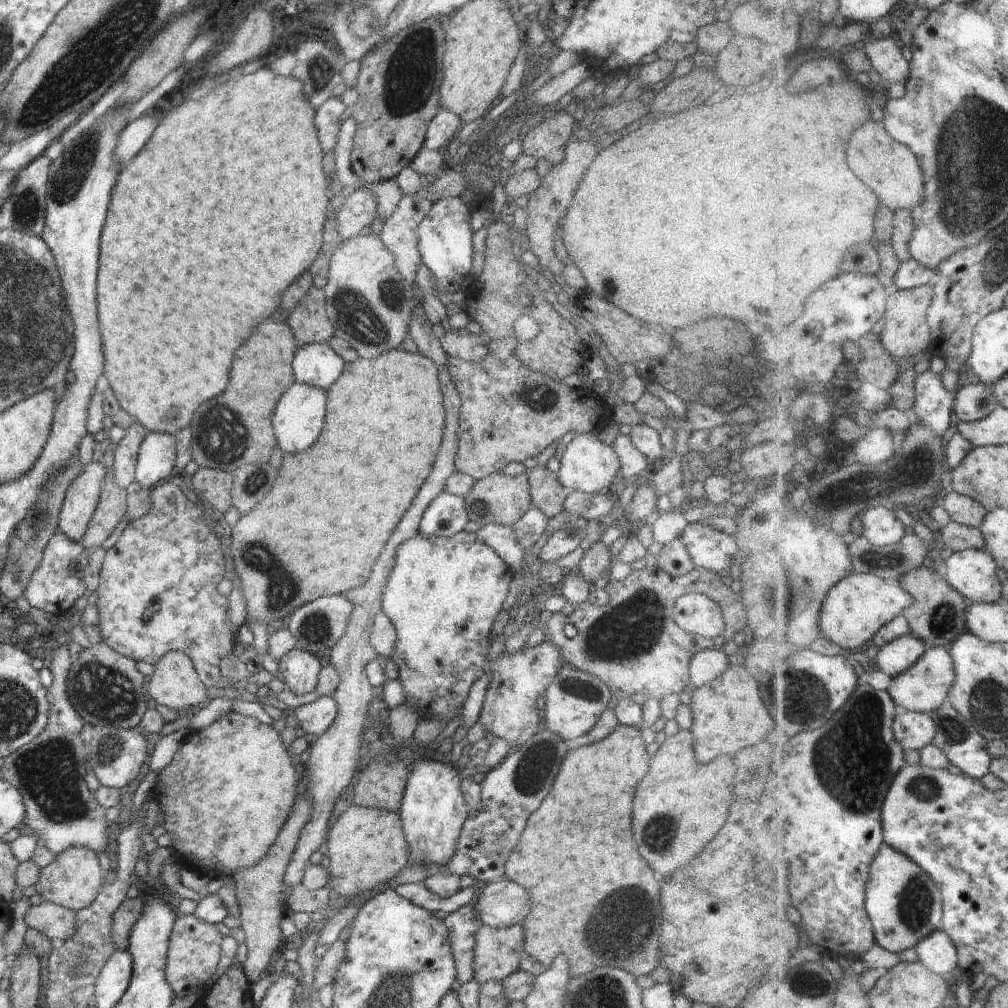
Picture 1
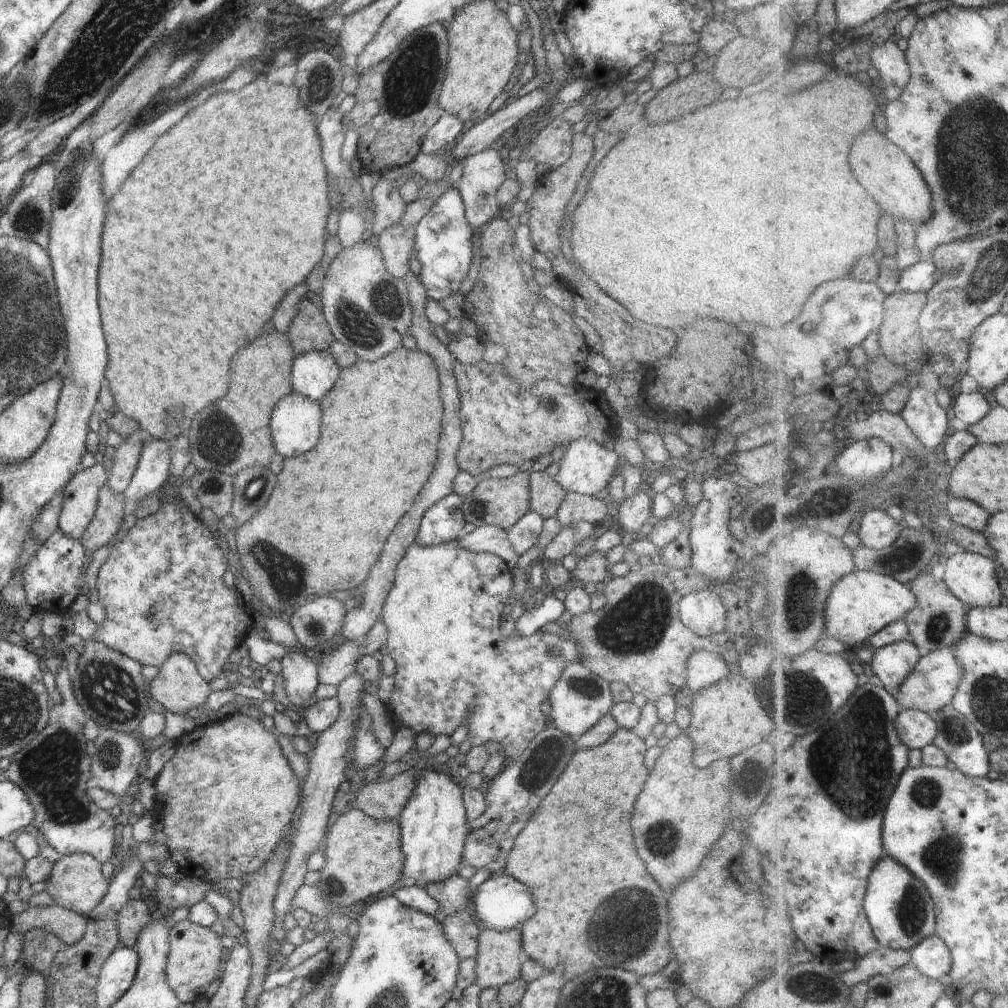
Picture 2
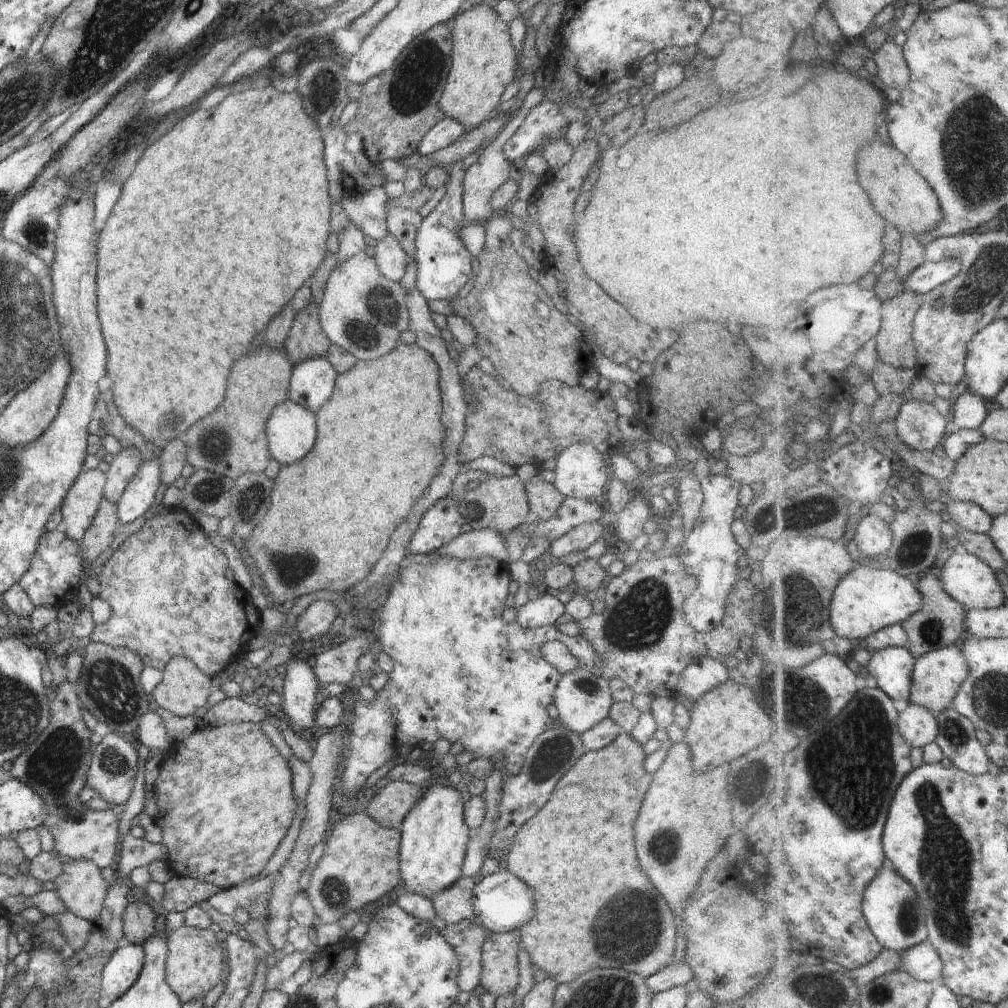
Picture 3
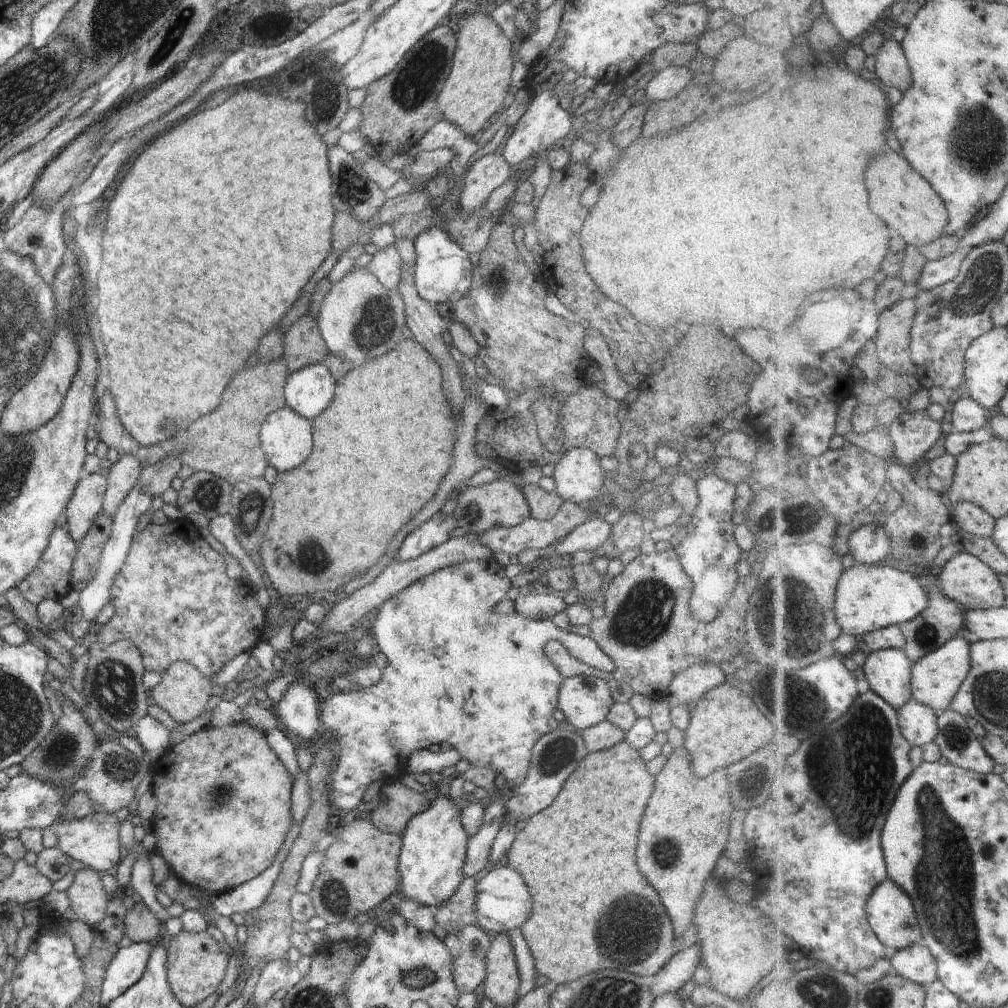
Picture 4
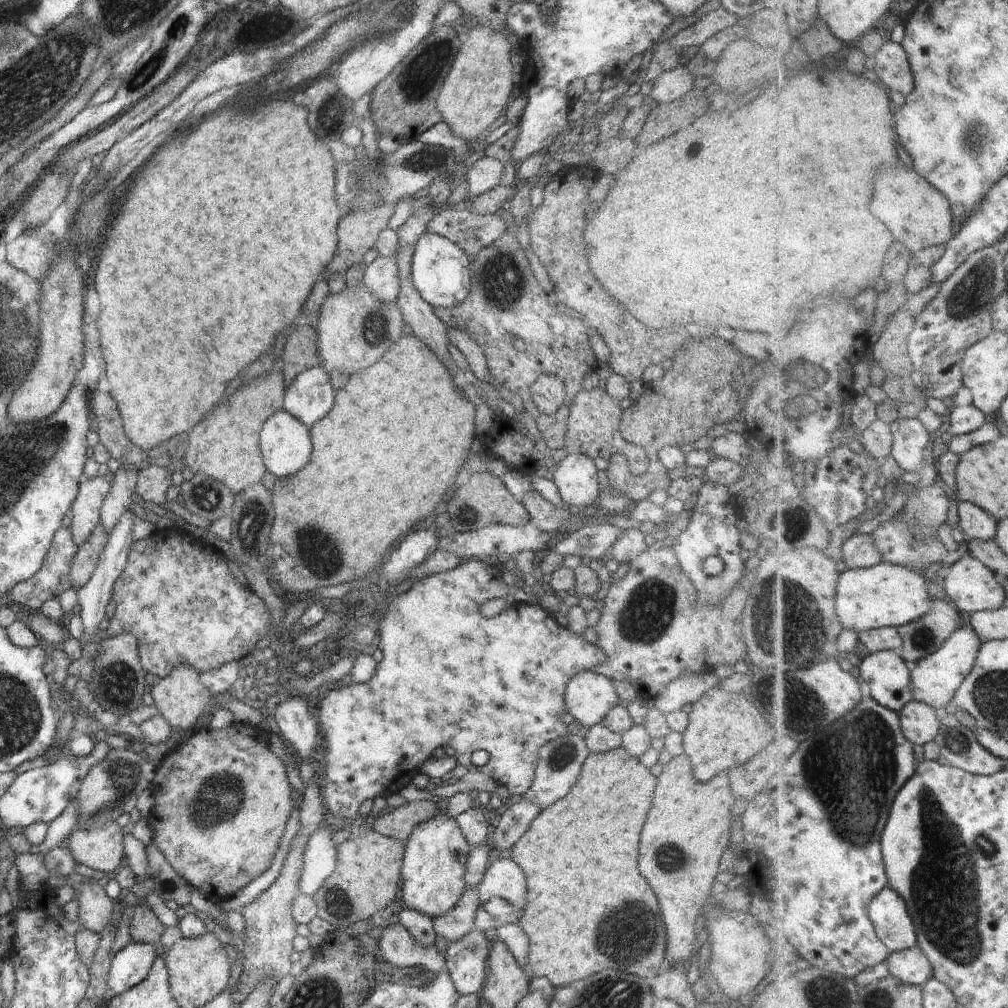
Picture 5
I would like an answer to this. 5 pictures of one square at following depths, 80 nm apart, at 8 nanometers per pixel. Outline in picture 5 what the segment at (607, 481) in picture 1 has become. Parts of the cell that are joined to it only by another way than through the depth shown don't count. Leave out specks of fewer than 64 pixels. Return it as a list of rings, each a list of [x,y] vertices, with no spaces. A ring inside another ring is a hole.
[[[570,453],[556,465],[553,481],[554,484],[556,484],[561,499],[566,506],[570,509],[579,511],[596,502],[598,494],[602,490],[596,475],[598,471],[599,470],[597,469],[593,458],[590,458],[585,454]]]

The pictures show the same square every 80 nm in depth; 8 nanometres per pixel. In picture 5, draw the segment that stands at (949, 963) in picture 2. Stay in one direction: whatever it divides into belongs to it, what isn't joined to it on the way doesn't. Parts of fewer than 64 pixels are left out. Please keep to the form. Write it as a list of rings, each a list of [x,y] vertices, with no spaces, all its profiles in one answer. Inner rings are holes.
[[[920,944],[908,950],[893,951],[888,963],[892,974],[911,985],[924,988],[935,977],[935,968]]]

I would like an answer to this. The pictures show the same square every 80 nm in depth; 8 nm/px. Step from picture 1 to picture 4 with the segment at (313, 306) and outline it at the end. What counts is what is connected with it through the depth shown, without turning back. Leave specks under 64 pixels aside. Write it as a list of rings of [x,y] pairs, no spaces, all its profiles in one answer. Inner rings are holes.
[[[311,312],[296,320],[283,336],[283,359],[288,372],[302,370],[306,366],[324,364],[329,357],[328,348],[320,336],[317,320]]]

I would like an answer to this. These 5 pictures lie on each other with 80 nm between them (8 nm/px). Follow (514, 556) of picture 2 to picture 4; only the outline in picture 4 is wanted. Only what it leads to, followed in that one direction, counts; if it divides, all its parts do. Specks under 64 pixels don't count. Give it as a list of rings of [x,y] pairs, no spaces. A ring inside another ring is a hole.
[[[465,535],[461,538],[449,539],[444,544],[439,545],[437,548],[430,550],[428,553],[414,560],[406,562],[392,560],[374,582],[368,583],[363,588],[360,588],[360,590],[356,590],[353,596],[341,601],[339,604],[332,605],[327,610],[324,623],[321,626],[326,626],[328,630],[332,630],[332,633],[349,633],[352,626],[360,624],[360,620],[364,616],[372,616],[382,602],[385,602],[390,596],[398,594],[400,590],[404,590],[412,582],[416,582],[416,580],[420,580],[420,578],[424,578],[424,576],[428,576],[428,574],[436,572],[436,570],[454,566],[454,564],[460,564],[470,560],[487,559],[492,560],[493,554],[492,550],[482,542],[482,538],[472,538],[472,536]]]

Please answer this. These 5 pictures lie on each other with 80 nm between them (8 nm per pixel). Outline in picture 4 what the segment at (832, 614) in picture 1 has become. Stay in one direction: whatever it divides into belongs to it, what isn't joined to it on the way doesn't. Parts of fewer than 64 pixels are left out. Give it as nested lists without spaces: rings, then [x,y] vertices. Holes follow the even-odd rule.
[[[858,563],[848,569],[843,574],[843,580],[839,582],[836,616],[844,633],[862,639],[866,633],[892,625],[904,625],[908,621],[920,616],[928,608],[930,602],[927,591],[926,580],[918,577],[913,572],[904,571],[900,567],[894,566],[875,566]]]

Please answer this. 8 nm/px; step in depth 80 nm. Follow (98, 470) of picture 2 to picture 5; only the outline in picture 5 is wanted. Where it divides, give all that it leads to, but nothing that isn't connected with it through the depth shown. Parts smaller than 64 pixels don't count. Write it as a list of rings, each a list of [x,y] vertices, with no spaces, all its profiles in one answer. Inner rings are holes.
[[[98,475],[80,481],[76,498],[69,508],[72,522],[69,529],[77,547],[84,544],[100,523],[100,509],[110,487],[111,482]]]

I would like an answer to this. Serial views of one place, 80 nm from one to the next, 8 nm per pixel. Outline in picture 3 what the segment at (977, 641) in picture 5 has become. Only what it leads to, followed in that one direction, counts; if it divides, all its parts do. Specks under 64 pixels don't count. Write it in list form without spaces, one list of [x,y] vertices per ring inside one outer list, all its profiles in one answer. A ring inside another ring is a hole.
[[[965,639],[948,646],[947,648],[933,651],[918,658],[915,667],[915,682],[909,703],[918,704],[928,708],[934,714],[944,713],[955,707],[956,696],[963,690],[964,684],[971,674],[970,662],[966,656]]]

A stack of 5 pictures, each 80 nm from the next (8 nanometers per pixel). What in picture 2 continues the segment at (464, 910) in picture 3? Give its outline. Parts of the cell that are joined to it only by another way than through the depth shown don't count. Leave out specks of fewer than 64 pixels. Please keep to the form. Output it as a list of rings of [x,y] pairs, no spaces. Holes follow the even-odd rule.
[[[458,873],[443,881],[432,881],[423,887],[437,903],[440,903],[441,910],[447,915],[462,909],[473,908],[469,882]]]

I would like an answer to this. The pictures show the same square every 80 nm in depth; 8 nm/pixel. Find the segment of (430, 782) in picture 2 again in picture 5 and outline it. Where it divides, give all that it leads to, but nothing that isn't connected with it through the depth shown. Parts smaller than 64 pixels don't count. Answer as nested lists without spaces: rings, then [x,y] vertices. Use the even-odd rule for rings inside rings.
[[[440,811],[433,817],[417,824],[404,842],[400,894],[405,906],[430,918],[448,912],[462,896],[465,889],[465,864],[471,846],[464,838],[454,817]]]

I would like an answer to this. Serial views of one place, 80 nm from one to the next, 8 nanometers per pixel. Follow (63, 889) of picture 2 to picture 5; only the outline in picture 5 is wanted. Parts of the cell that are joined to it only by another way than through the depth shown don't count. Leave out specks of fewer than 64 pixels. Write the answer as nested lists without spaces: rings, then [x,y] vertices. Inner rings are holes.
[[[96,879],[78,884],[78,920],[81,924],[101,936],[103,928],[111,921],[114,905]]]

